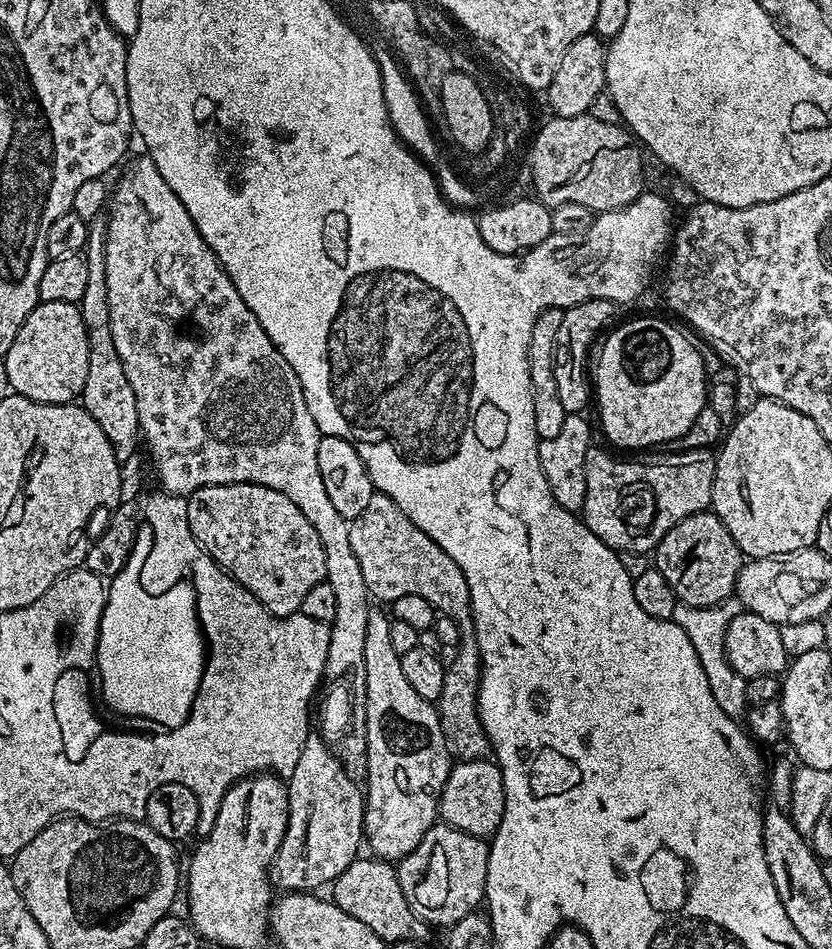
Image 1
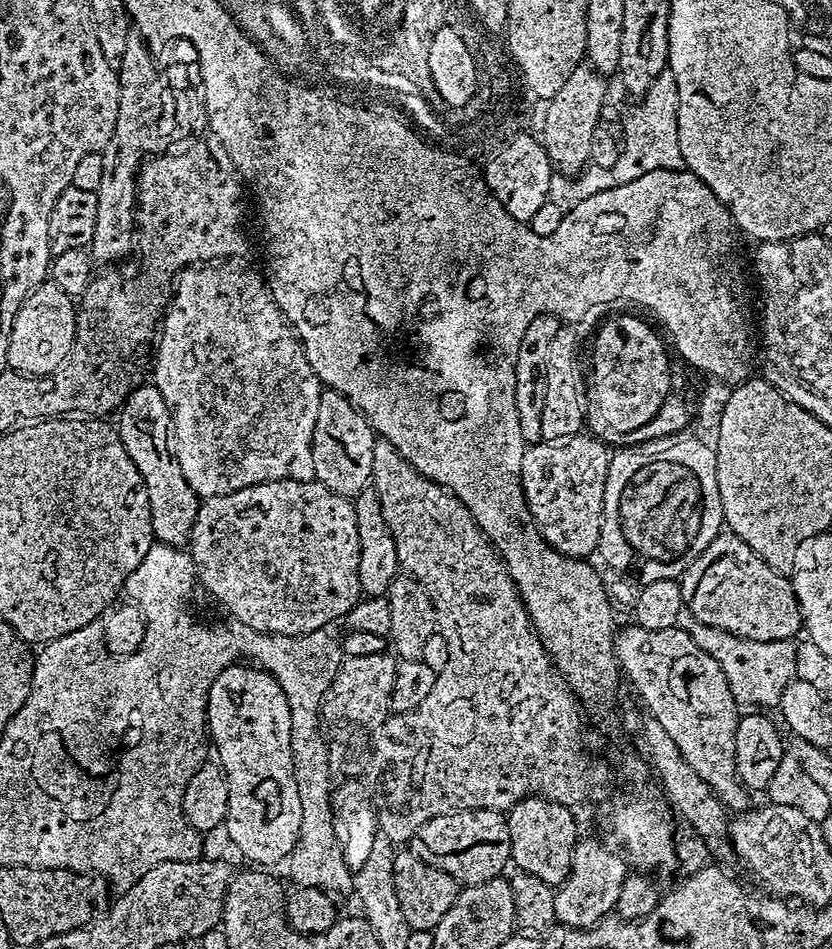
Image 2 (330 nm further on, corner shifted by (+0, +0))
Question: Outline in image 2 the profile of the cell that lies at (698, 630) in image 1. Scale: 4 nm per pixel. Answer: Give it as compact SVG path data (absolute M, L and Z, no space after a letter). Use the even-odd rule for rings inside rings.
M685 615L679 623L679 628L726 674L726 682L734 694L737 705L748 710L772 710L779 705L782 690L796 676L796 644L792 640L779 640L771 646L753 640L744 640L733 632L723 632L714 626L706 626L690 615Z

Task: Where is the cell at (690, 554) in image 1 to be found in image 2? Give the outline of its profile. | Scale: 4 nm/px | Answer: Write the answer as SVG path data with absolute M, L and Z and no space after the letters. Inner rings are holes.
M727 530L721 531L714 542L698 554L696 561L683 573L680 589L687 615L706 626L769 646L801 635L804 619L791 579L783 572L776 572L746 546L742 538Z

